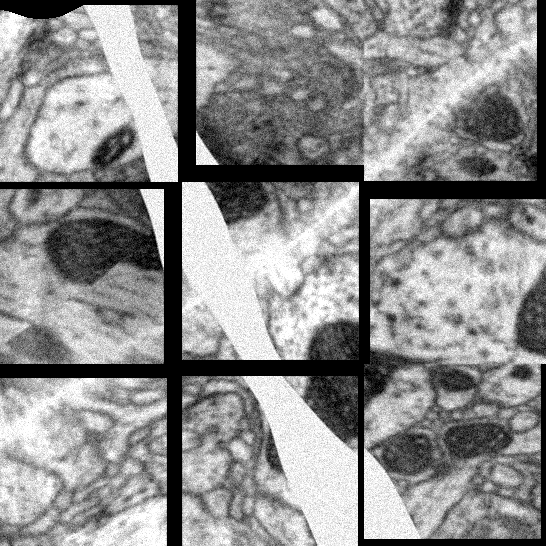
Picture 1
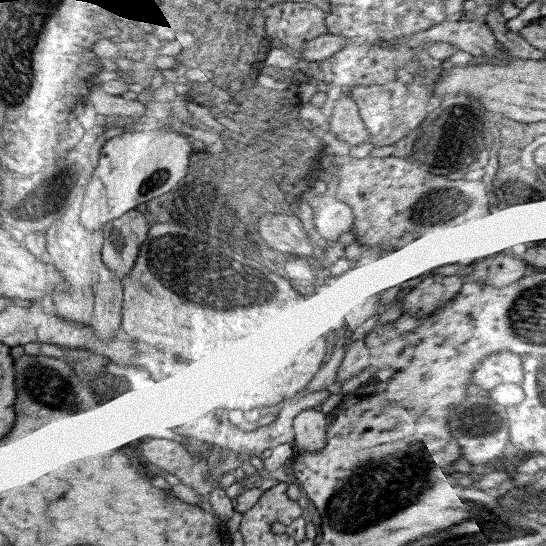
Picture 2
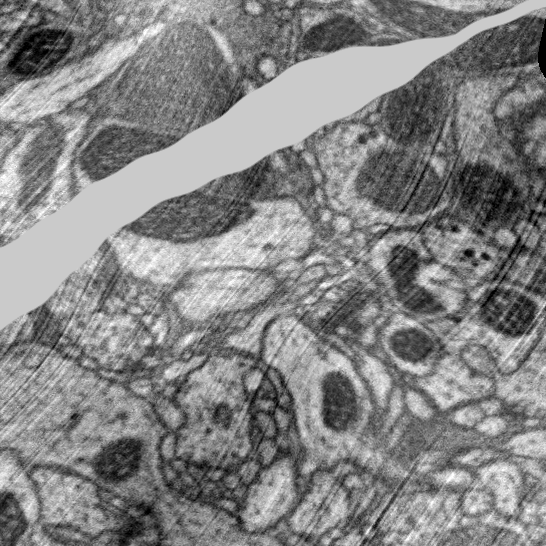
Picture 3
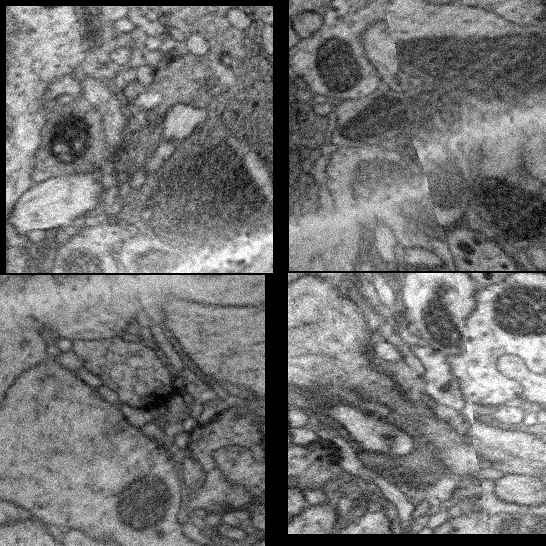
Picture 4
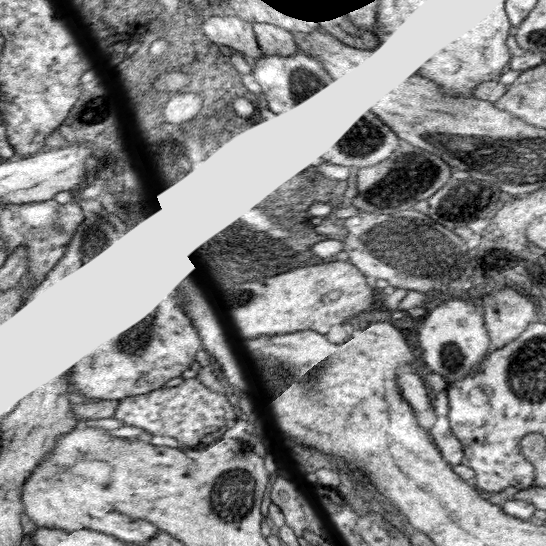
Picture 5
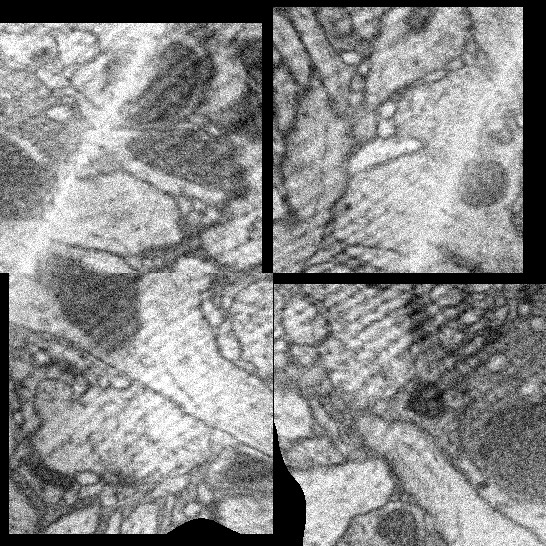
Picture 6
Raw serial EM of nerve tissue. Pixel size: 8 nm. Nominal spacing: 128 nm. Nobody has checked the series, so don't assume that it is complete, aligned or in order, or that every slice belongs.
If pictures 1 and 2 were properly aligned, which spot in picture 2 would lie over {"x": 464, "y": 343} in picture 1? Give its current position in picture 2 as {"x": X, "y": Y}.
{"x": 466, "y": 355}

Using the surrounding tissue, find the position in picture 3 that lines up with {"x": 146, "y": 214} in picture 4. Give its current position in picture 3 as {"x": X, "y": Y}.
{"x": 115, "y": 99}

